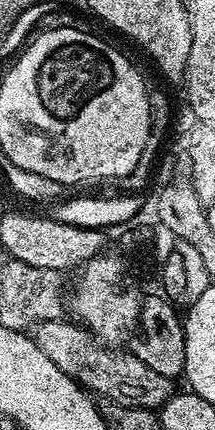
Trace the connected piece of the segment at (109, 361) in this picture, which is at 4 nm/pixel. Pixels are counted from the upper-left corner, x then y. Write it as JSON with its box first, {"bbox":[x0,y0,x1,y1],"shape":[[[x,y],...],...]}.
{"bbox":[32,316,175,411],"shape":[[[59,316],[35,321],[32,326],[32,337],[36,348],[40,348],[40,352],[44,352],[44,356],[48,356],[48,360],[52,360],[52,364],[56,364],[56,368],[60,368],[60,372],[64,372],[69,378],[75,379],[79,386],[93,392],[99,399],[110,399],[122,406],[141,406],[153,411],[161,408],[169,400],[170,395],[175,393],[175,383],[169,378],[160,376],[160,372],[152,372],[152,368],[148,368],[148,364],[144,364],[144,360],[140,360],[137,353],[125,354],[124,351],[118,350],[122,348],[103,344],[89,330],[79,325],[77,321],[65,322],[64,319],[65,317]]]}

